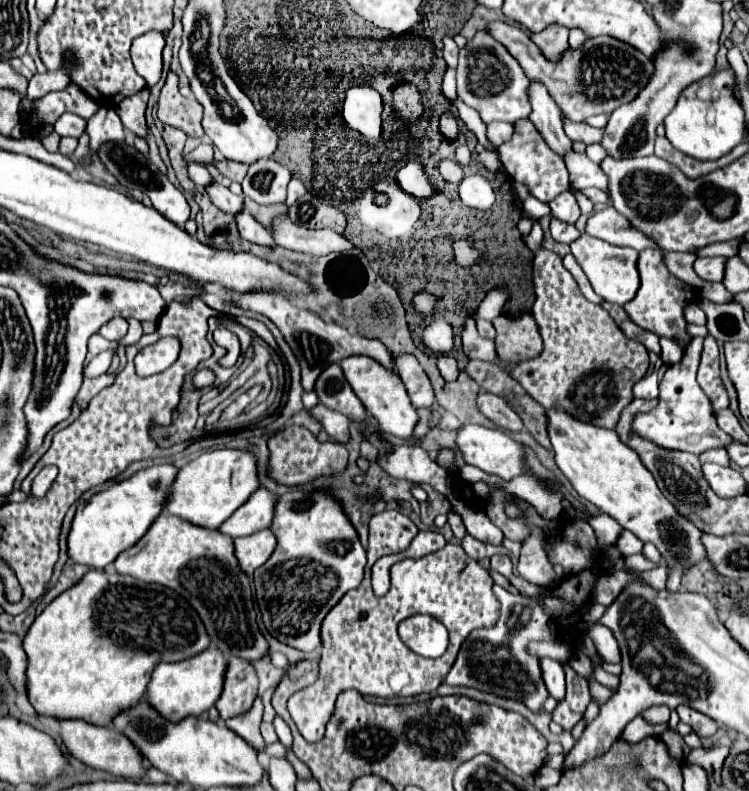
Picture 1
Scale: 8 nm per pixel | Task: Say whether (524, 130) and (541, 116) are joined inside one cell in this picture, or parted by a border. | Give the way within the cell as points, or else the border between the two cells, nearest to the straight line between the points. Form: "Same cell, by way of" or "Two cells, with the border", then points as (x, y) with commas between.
Two cells, with the border (529, 119), (535, 125), (543, 140), (545, 140), (546, 145), (555, 154), (564, 159)

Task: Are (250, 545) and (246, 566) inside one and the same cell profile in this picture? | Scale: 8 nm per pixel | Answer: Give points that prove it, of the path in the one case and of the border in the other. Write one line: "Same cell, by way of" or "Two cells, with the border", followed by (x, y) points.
Same cell, by way of (252, 555)

